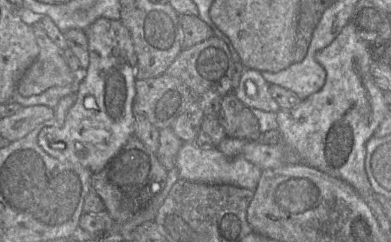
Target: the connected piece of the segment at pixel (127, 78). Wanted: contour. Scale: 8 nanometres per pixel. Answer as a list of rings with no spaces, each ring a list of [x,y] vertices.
[[[98,18],[84,31],[88,38],[89,66],[78,86],[76,102],[69,109],[64,125],[43,128],[38,143],[50,156],[78,163],[94,174],[134,135],[137,55],[131,35],[120,20]]]

